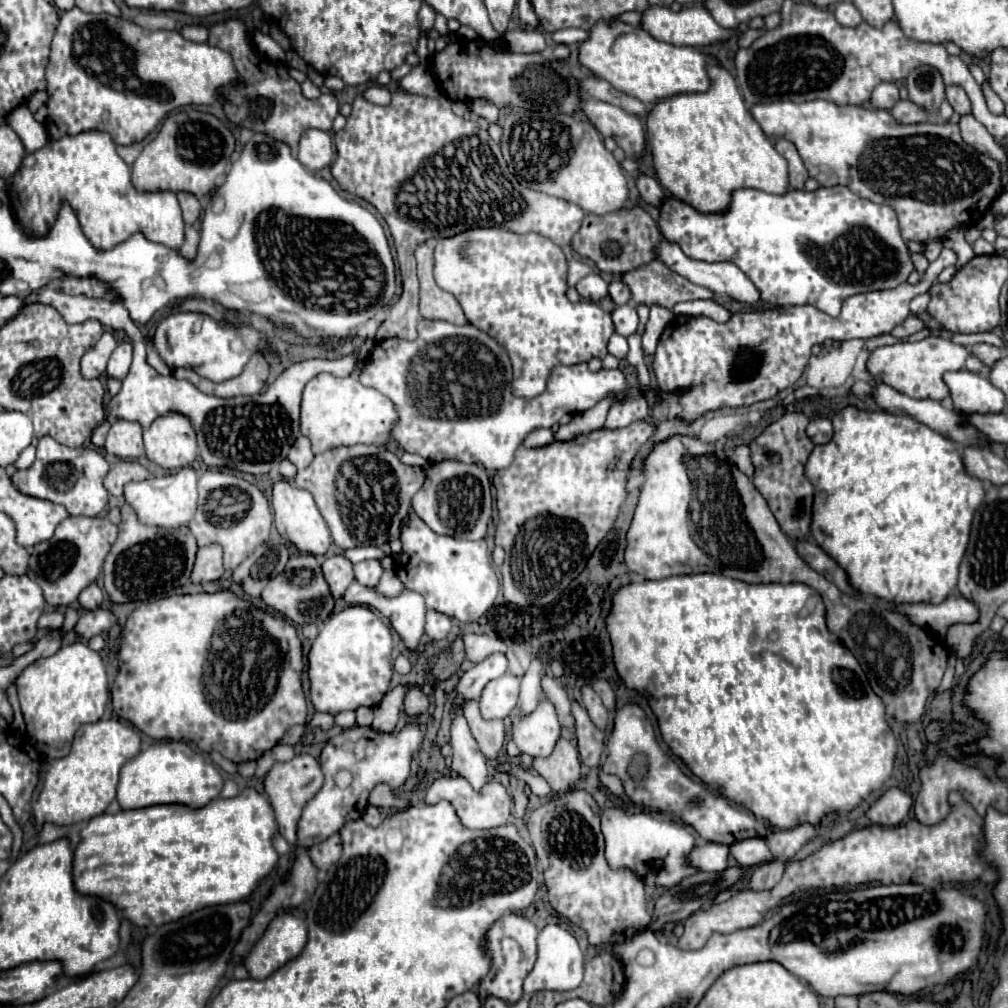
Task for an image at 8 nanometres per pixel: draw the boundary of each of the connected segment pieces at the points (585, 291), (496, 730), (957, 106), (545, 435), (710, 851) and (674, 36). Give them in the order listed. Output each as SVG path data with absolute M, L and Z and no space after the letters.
M592 272L576 284L576 290L584 300L600 302L608 294L608 280L598 272Z
M468 700L462 704L462 714L466 716L472 736L476 738L482 754L488 760L496 760L502 756L502 748L506 744L506 726L502 720L484 720L478 710L476 700Z
M948 86L946 88L946 96L948 96L948 102L952 104L954 112L970 114L970 100L968 100L966 92L960 86Z
M544 428L544 430L534 430L526 440L524 440L524 446L528 448L536 448L536 446L546 446L548 442L552 442L554 436L552 436L552 430Z
M704 844L696 846L688 858L690 866L702 870L702 872L722 872L728 868L728 856L730 848L724 844Z
M700 4L682 8L680 12L672 12L666 6L648 6L642 14L640 28L646 30L648 34L652 34L652 38L656 38L660 42L668 42L668 44L674 44L674 46L696 46L696 48L708 46L716 40L726 40L732 34L730 30L720 28L714 22L714 18L708 14L708 10L704 10Z

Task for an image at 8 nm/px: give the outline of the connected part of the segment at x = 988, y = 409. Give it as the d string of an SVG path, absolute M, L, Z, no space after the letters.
M968 370L944 374L954 410L960 414L1000 414L1006 406L1004 394L982 374Z

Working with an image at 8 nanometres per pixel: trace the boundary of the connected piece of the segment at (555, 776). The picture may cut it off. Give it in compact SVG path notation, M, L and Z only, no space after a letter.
M560 738L550 756L534 758L532 768L550 784L554 792L570 790L570 786L580 778L578 748L566 738Z

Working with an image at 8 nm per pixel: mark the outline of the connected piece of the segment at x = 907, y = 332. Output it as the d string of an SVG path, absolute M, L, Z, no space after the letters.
M910 314L910 316L902 322L902 326L896 326L890 334L892 334L892 336L896 336L896 338L906 340L908 336L912 336L914 332L918 332L918 330L922 330L922 328L924 328L924 322L922 322L918 316Z

